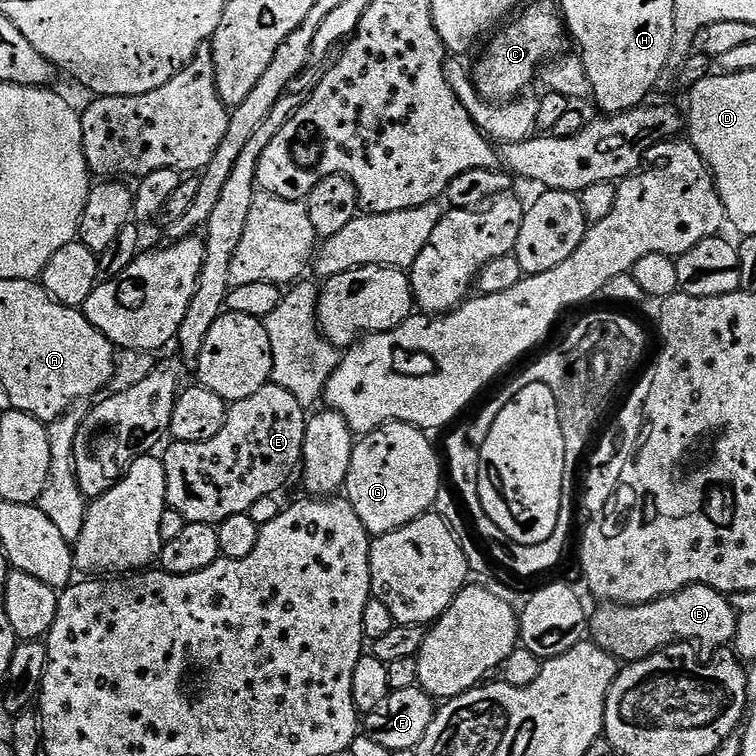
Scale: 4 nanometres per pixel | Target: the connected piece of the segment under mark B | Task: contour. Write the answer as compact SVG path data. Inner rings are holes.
M692 584L649 604L601 605L595 614L593 611L588 630L593 643L607 648L617 661L629 664L645 660L667 644L677 642L701 640L704 644L720 644L716 646L731 645L736 639L737 619L738 613L725 593L705 584Z

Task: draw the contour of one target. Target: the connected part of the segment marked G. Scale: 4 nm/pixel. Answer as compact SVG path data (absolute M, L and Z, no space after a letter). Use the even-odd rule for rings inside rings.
M383 424L378 430L355 441L343 491L350 506L354 506L354 514L362 518L362 526L366 526L366 530L373 537L398 530L414 522L419 516L433 511L438 494L442 491L442 460L438 452L436 457L428 436L429 433L425 429L416 428L412 424Z

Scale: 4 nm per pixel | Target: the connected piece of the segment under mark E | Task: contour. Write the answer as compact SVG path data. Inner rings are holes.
M269 382L266 386L262 386L262 390L258 390L258 394L250 394L250 398L235 401L228 409L228 417L222 426L222 430L218 430L218 434L214 434L214 438L210 438L210 442L182 442L177 440L169 443L168 453L163 453L162 456L166 470L167 507L178 510L178 514L182 514L185 522L190 524L215 524L218 526L223 520L234 514L247 513L250 506L254 506L254 502L258 502L258 498L276 496L279 493L279 488L291 478L292 471L295 468L297 471L301 467L304 458L304 439L306 438L307 425L308 416L306 415L305 405L300 404L298 398L294 398L294 394L290 394L290 390L282 390L282 386L277 384Z

